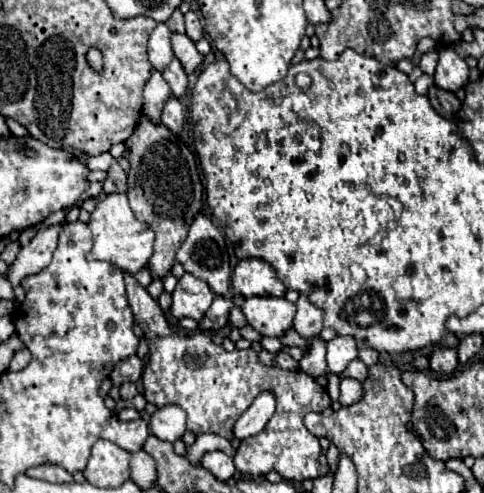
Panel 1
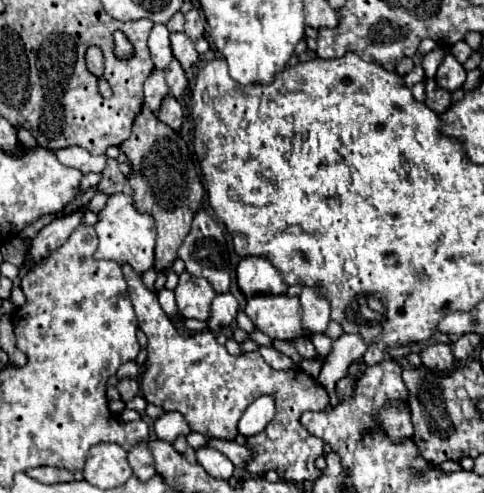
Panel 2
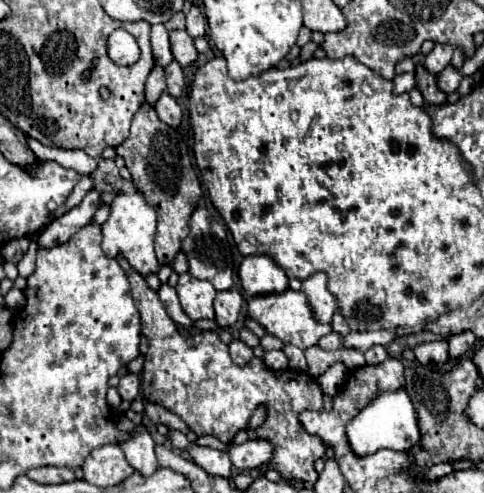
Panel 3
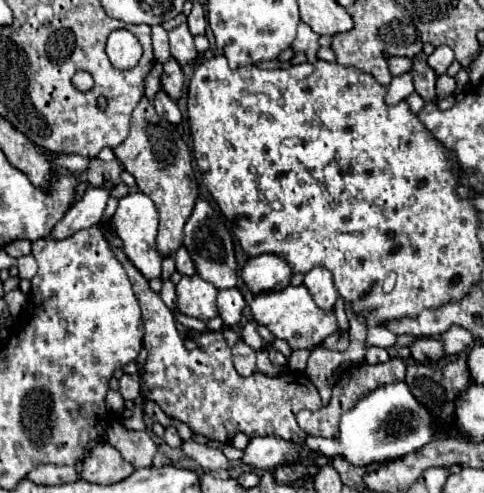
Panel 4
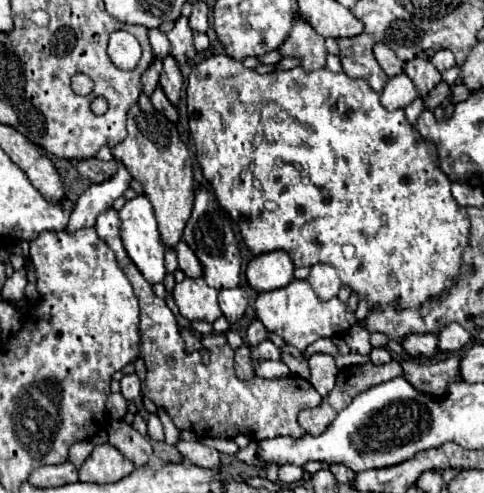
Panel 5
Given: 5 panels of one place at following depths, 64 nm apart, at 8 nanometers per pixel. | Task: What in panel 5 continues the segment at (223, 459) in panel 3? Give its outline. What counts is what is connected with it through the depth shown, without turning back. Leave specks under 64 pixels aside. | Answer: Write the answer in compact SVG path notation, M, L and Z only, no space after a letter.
M180 440L176 448L182 452L184 458L188 458L192 464L200 468L220 468L220 452L200 444L198 440L192 440L192 442Z

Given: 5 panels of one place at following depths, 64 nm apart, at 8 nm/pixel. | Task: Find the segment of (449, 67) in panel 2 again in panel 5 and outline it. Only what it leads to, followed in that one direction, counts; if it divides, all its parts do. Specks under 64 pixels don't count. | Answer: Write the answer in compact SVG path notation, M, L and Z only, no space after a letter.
M440 82L426 98L424 98L424 106L428 110L434 110L436 106L440 106L444 100L450 98L450 86L446 82Z

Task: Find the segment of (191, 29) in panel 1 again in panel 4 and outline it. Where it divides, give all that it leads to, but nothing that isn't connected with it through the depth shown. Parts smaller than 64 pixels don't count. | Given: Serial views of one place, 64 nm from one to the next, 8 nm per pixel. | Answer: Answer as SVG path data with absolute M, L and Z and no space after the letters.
M194 2L194 8L188 14L188 28L190 28L192 36L204 34L204 30L206 30L206 16L204 16L204 8L200 2Z

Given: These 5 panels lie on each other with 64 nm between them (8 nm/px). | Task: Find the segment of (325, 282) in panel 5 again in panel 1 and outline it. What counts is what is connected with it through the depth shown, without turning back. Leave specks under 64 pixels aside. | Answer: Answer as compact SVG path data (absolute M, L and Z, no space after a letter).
M300 296L296 302L293 325L293 329L304 338L318 336L322 330L322 310L316 308L306 296Z

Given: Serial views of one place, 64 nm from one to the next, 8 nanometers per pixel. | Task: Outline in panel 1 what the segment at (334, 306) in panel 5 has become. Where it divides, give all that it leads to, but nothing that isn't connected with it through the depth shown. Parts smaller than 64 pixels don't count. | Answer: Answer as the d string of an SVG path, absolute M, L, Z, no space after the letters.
M254 296L246 298L242 304L242 314L248 326L252 326L262 336L280 336L292 328L296 306L286 298Z

